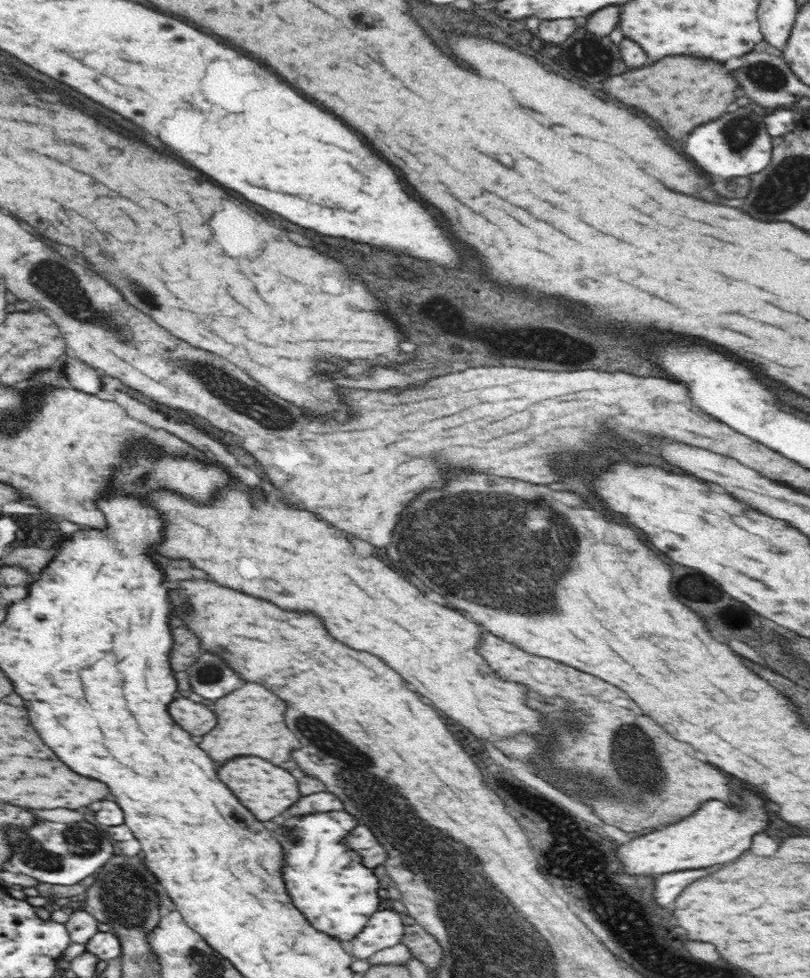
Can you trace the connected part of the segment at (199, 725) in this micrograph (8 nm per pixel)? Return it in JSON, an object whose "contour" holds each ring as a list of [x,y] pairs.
{"contour":[[[178,698],[168,706],[170,716],[192,736],[204,736],[216,726],[216,714],[204,704],[196,704],[188,698]]]}

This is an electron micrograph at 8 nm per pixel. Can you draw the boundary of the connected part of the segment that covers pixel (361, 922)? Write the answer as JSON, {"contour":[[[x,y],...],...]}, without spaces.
{"contour":[[[344,809],[292,816],[284,820],[284,828],[294,832],[294,842],[282,842],[286,852],[284,884],[292,904],[308,918],[316,930],[342,942],[356,938],[381,903],[378,878],[374,876],[373,869],[362,863],[360,853],[350,850],[342,842],[358,825],[354,815]]]}

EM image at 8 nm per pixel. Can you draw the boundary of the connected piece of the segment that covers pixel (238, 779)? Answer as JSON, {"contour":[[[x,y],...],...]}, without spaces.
{"contour":[[[236,756],[228,760],[228,764],[218,768],[220,780],[232,788],[232,792],[238,796],[238,800],[258,818],[258,820],[272,820],[274,816],[282,814],[288,806],[292,806],[300,798],[298,782],[290,772],[284,768],[276,768],[266,760],[260,760],[256,756]]]}

